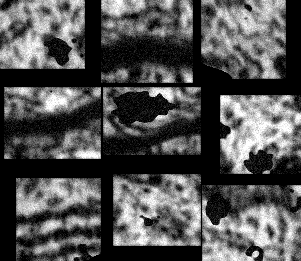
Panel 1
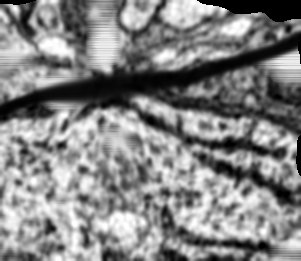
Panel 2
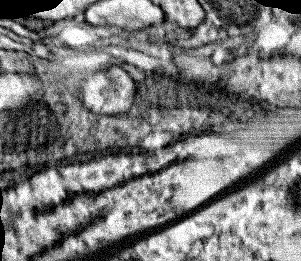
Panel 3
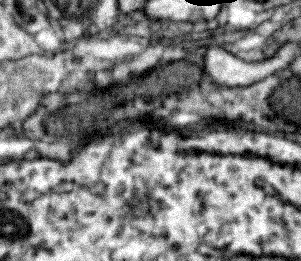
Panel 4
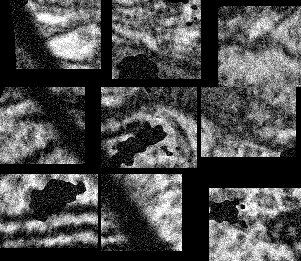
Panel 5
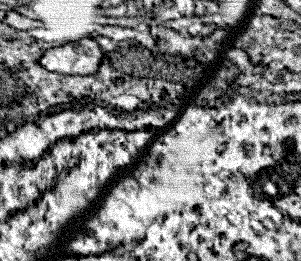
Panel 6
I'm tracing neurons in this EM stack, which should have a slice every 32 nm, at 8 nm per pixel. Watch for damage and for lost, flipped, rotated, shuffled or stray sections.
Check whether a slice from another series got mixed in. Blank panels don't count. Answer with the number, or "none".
none

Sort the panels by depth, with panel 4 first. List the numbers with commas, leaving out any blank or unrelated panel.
4, 1, 5, 6, 3, 2

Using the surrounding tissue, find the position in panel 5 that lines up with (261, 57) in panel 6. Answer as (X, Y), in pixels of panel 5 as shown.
(275, 94)

